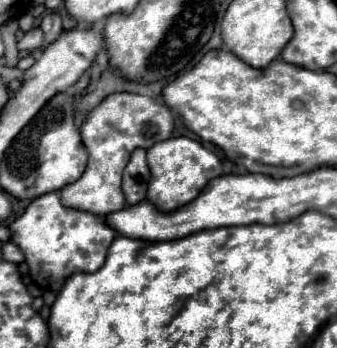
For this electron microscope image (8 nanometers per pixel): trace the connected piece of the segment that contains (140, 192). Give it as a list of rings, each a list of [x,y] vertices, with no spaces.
[[[138,149],[130,157],[130,161],[124,169],[124,177],[122,177],[122,191],[124,191],[128,205],[140,203],[146,197],[148,179],[150,179],[150,169],[146,163],[146,151]]]

